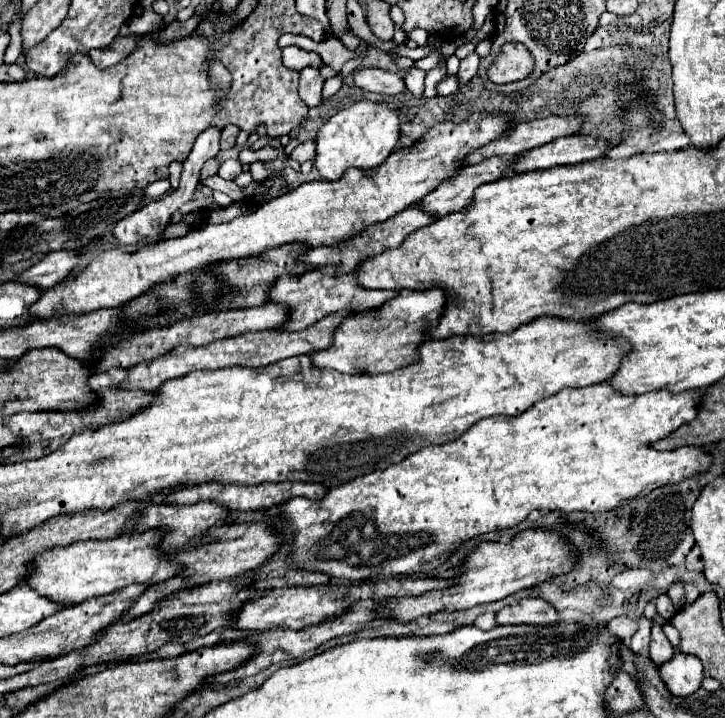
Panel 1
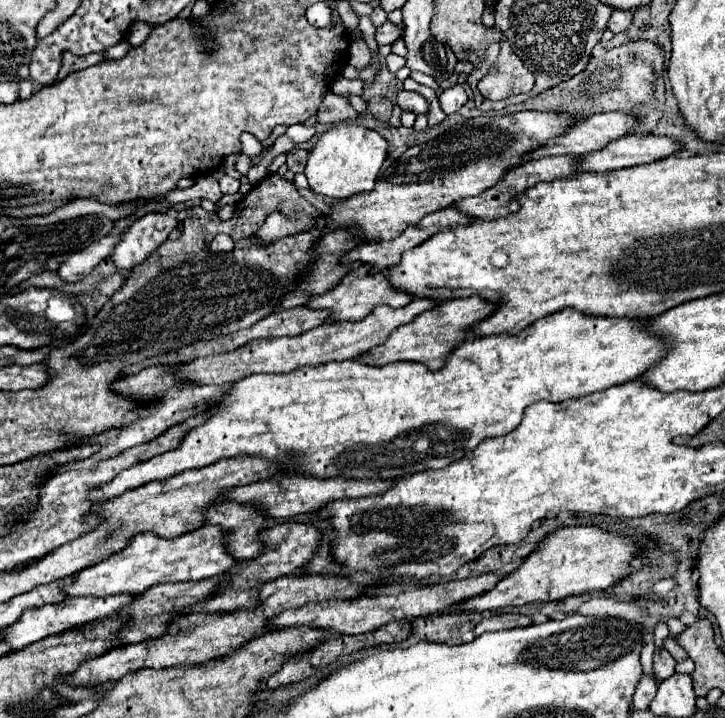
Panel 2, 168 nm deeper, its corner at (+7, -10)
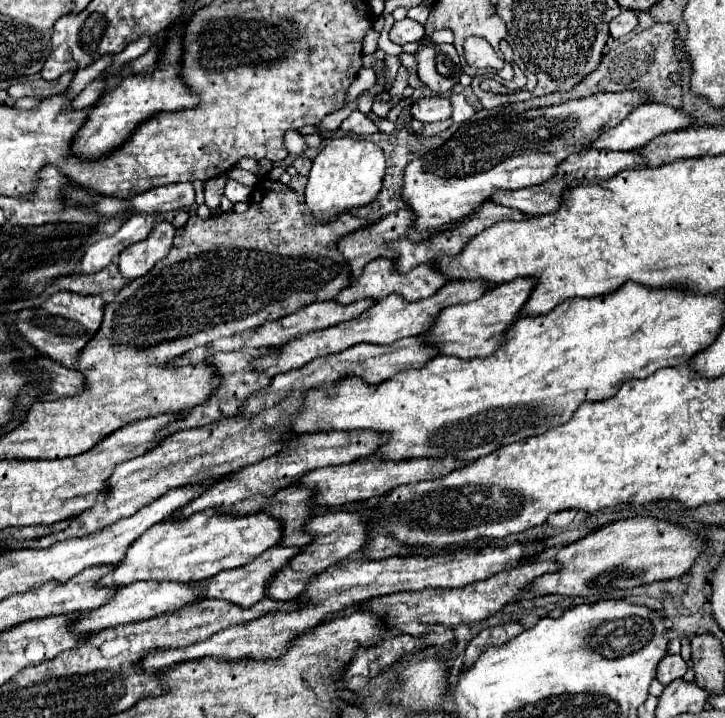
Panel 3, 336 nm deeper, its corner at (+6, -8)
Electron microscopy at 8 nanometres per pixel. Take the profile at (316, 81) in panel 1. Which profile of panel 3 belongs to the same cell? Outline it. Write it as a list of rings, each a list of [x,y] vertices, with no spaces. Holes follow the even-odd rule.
[[[358,110],[352,112],[350,118],[342,122],[340,128],[342,128],[344,132],[348,132],[348,134],[360,134],[360,136],[366,136],[366,134],[374,134],[374,132],[378,132],[378,126],[376,126],[368,116],[364,116],[364,114],[358,112]]]

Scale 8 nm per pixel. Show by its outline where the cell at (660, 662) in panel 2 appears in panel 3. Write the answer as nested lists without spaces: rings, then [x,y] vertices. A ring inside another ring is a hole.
[[[666,654],[666,658],[660,662],[658,666],[658,674],[656,674],[656,680],[664,686],[668,686],[672,680],[676,678],[682,678],[686,674],[688,666],[686,662],[682,660],[682,656],[674,656],[674,654]]]

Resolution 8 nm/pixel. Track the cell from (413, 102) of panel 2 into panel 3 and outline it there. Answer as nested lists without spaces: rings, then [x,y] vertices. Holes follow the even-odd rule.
[[[432,96],[432,98],[420,98],[412,104],[412,118],[420,120],[420,122],[440,122],[440,120],[448,120],[452,116],[452,104],[450,98],[440,98],[440,96]]]

